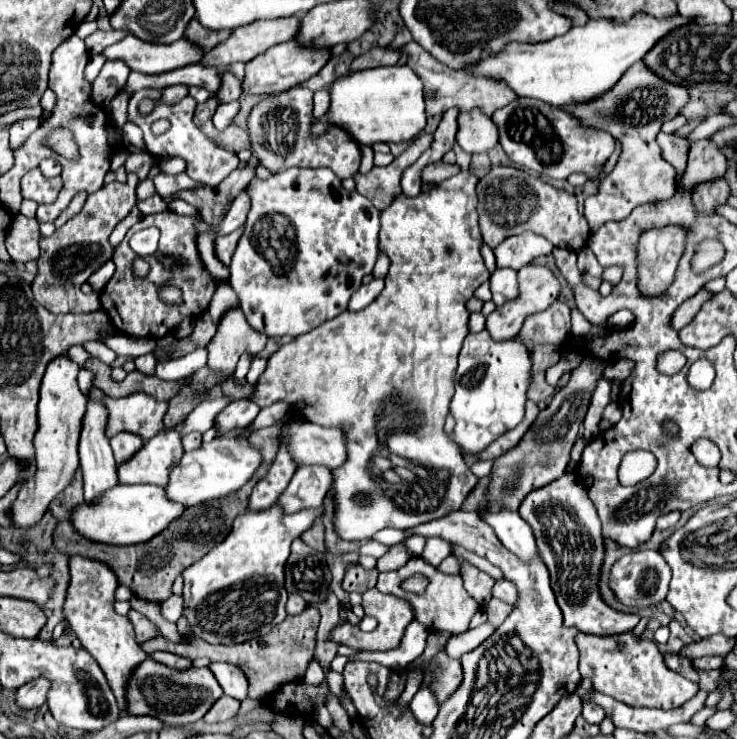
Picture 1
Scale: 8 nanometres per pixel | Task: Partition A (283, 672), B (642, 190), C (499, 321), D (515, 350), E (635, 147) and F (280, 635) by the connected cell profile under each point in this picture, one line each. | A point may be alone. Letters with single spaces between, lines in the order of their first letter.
A F
B E
C
D

